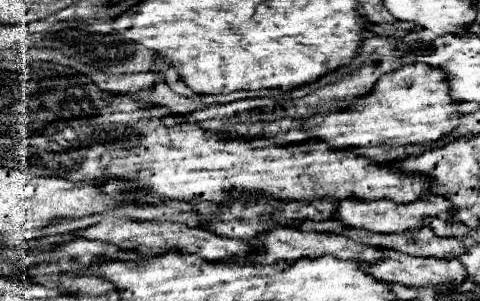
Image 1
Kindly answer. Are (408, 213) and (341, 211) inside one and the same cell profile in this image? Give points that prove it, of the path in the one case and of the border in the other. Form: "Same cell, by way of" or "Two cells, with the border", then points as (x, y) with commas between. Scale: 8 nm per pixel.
Same cell, by way of (403, 220)

